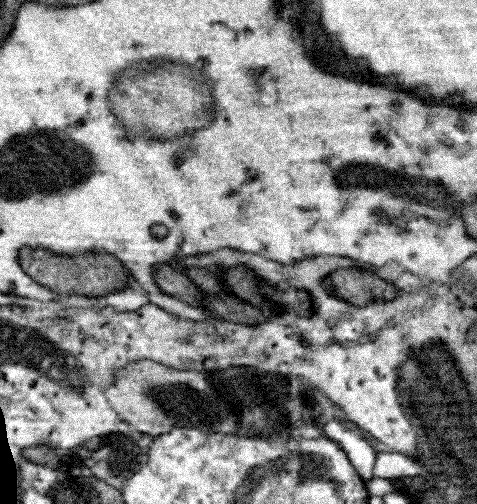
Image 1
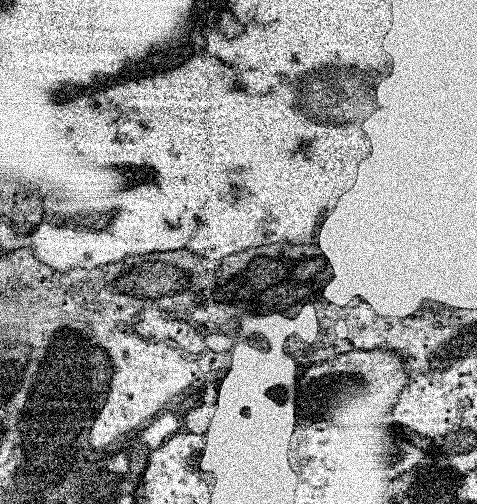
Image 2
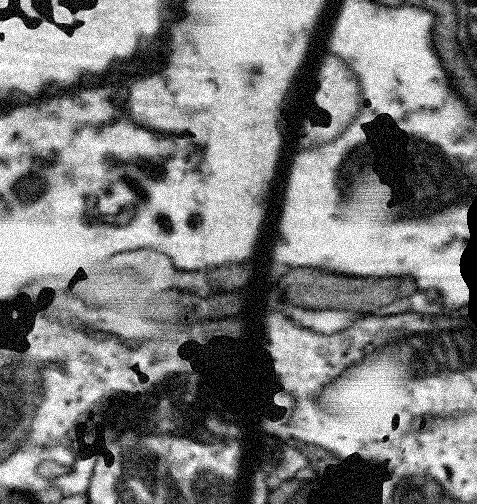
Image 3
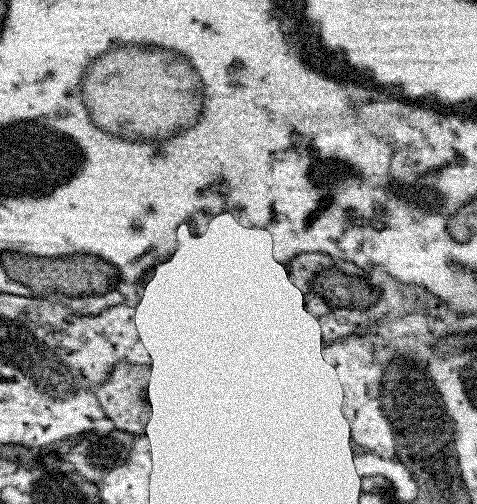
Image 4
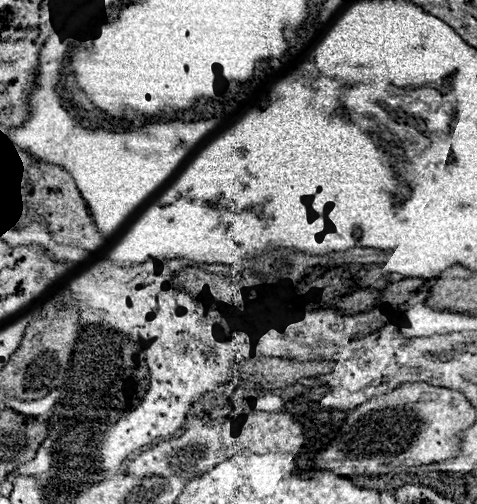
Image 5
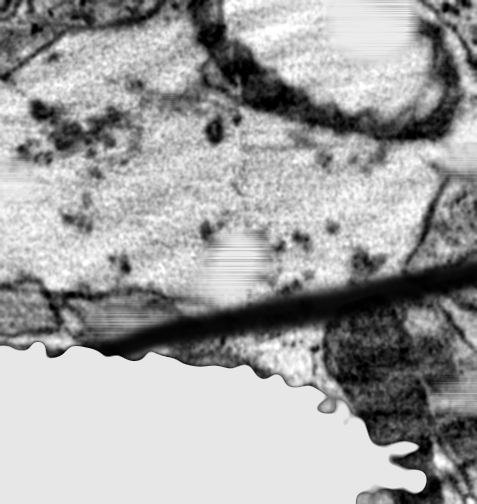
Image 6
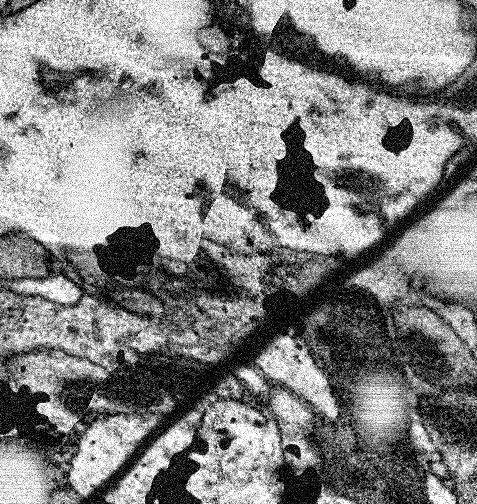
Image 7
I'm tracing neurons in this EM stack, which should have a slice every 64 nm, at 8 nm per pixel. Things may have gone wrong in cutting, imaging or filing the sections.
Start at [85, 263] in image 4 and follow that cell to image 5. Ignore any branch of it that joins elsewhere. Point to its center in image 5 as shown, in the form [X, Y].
[457, 290]

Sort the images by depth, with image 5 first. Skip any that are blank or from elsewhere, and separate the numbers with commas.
5, 6, 7, 2, 1, 4, 3

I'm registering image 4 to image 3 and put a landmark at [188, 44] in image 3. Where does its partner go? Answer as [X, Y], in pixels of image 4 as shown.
[293, 44]

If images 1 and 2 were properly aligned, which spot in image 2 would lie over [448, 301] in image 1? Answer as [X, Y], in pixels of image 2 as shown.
[52, 300]

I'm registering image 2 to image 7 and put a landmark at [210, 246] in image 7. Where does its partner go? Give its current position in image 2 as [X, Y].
[250, 253]

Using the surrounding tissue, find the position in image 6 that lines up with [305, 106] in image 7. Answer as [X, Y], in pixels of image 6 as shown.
[297, 168]

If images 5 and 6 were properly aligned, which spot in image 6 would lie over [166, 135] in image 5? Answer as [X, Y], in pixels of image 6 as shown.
[340, 138]

